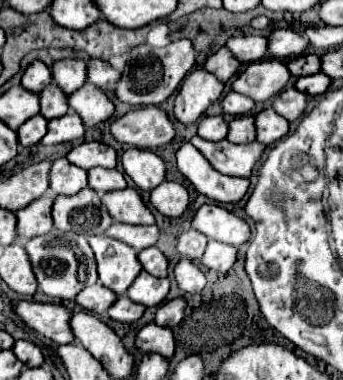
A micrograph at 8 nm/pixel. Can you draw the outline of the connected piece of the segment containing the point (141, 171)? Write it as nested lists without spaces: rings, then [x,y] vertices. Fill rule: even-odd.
[[[129,148],[121,156],[121,164],[141,190],[153,190],[165,180],[165,162],[151,150]]]

